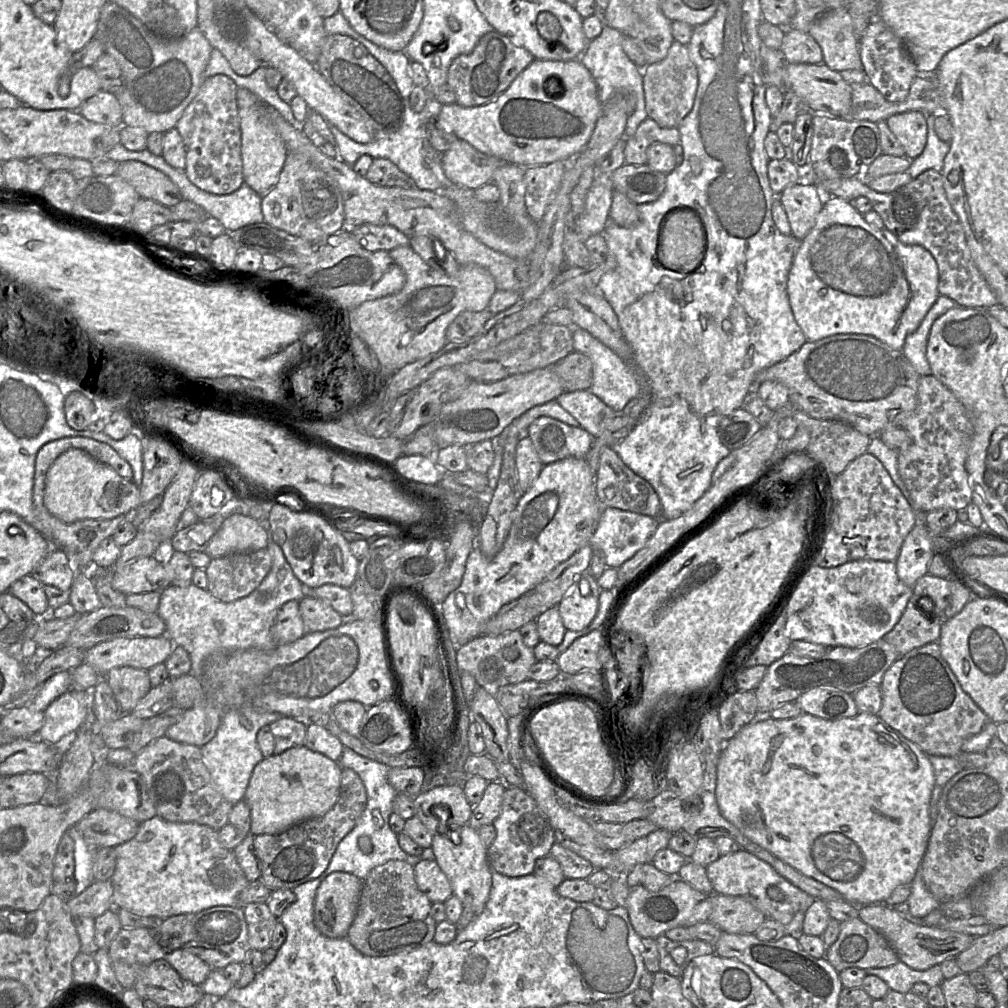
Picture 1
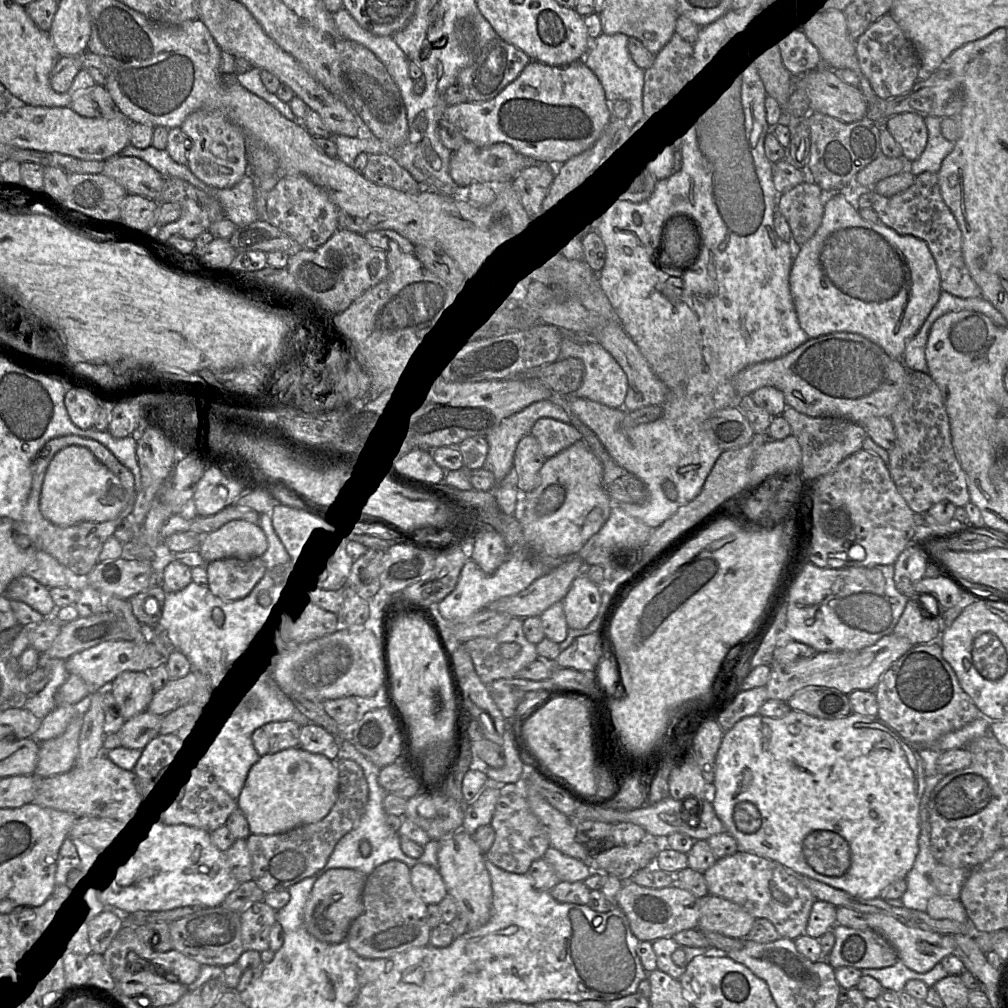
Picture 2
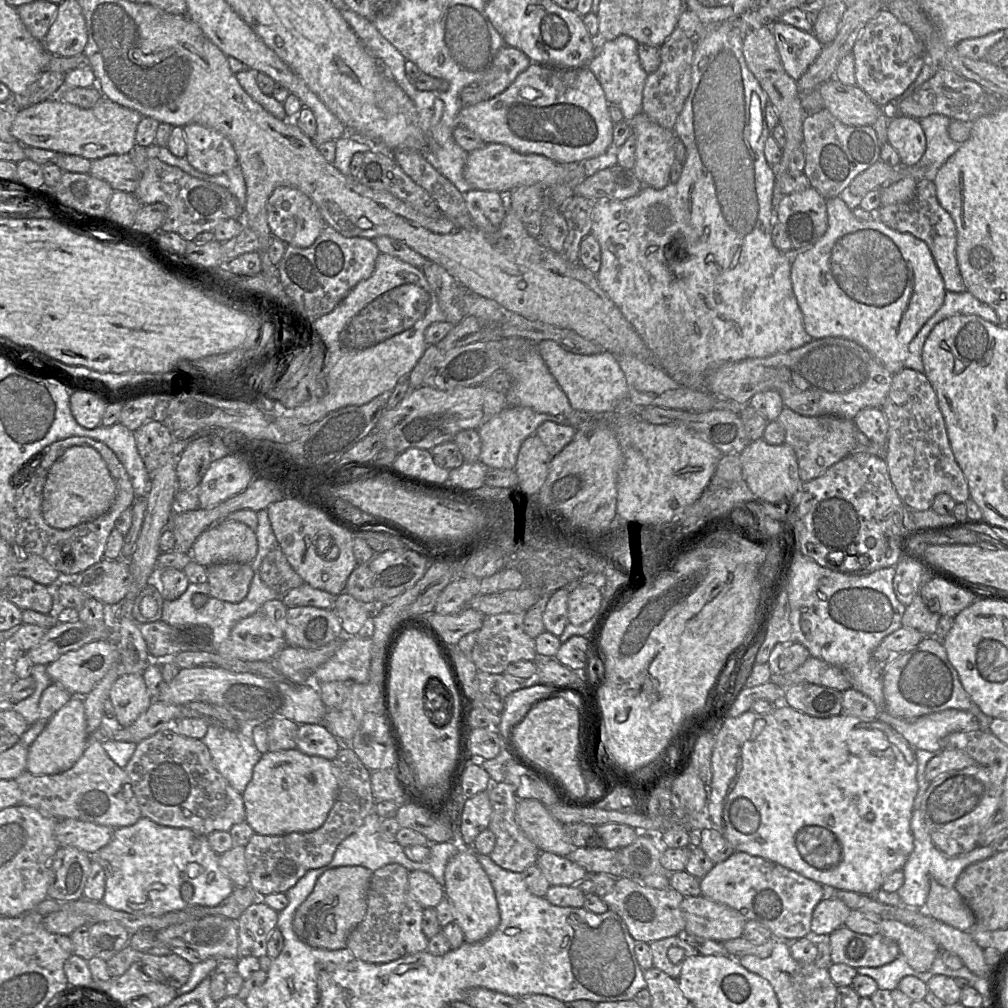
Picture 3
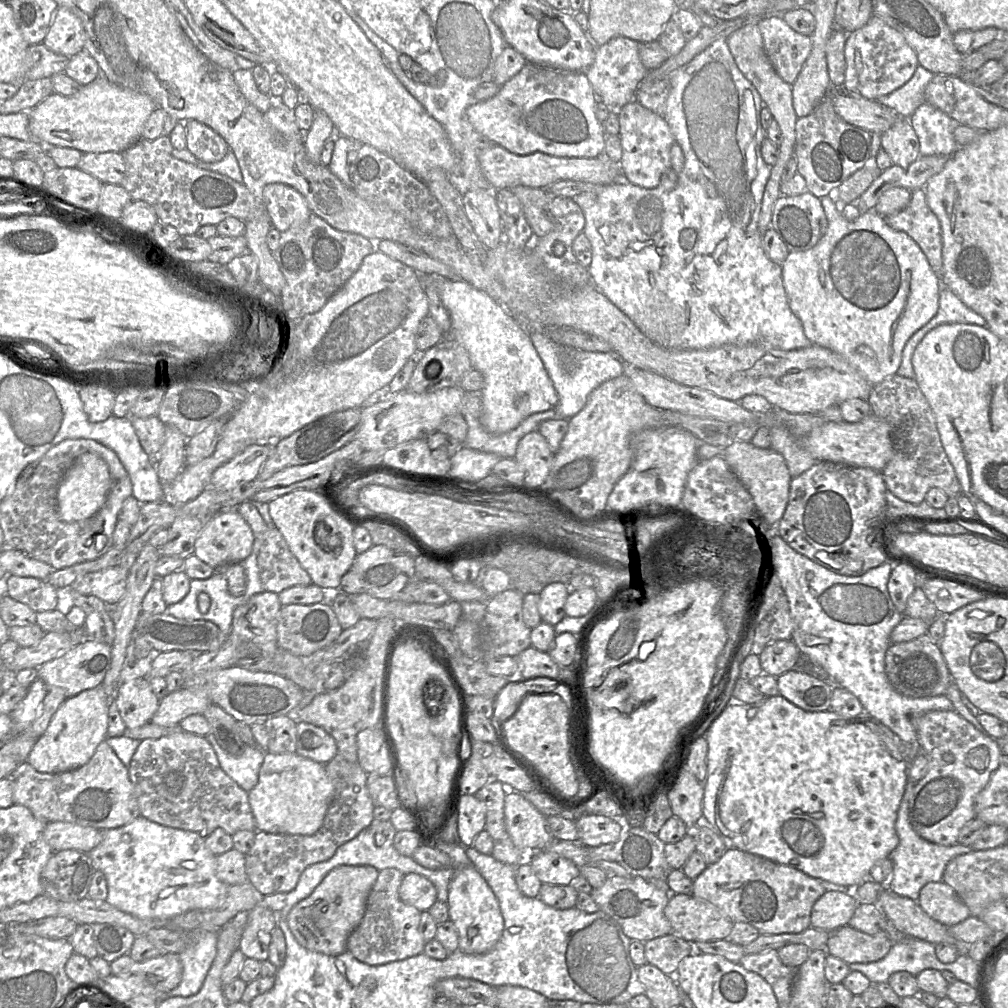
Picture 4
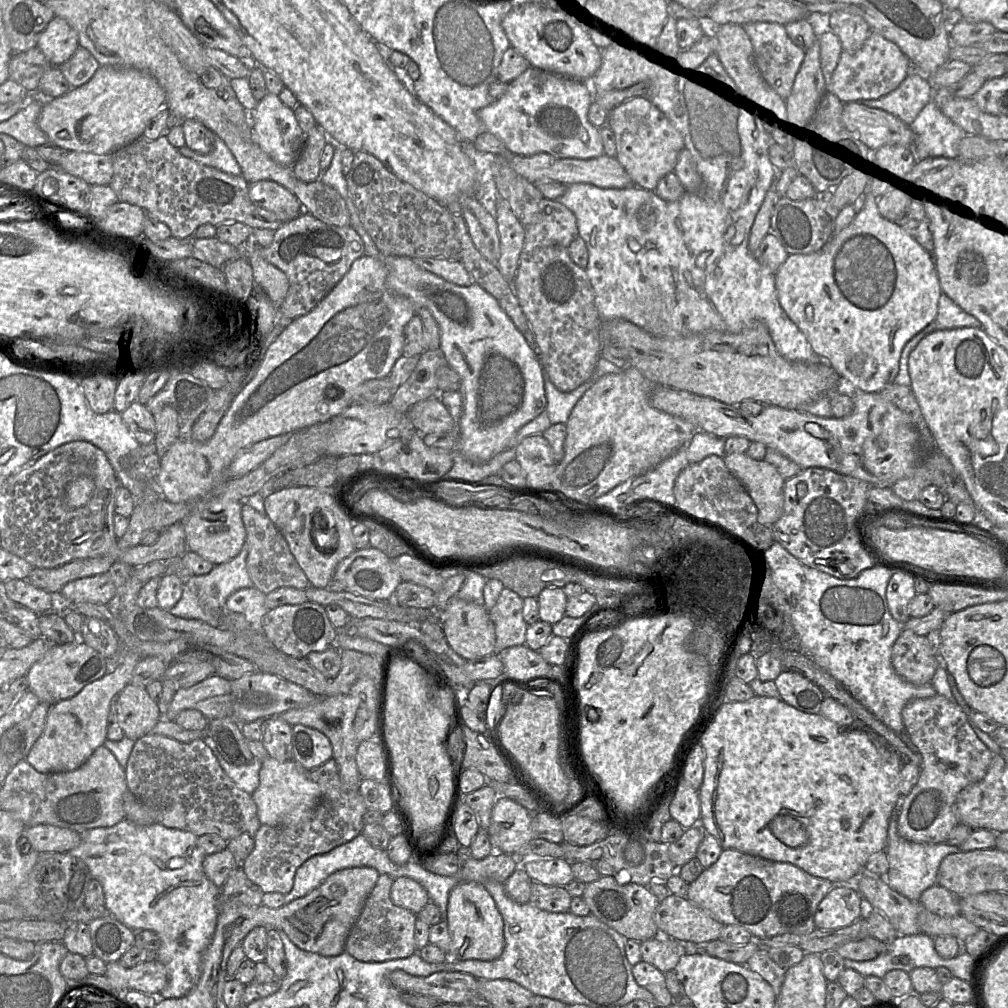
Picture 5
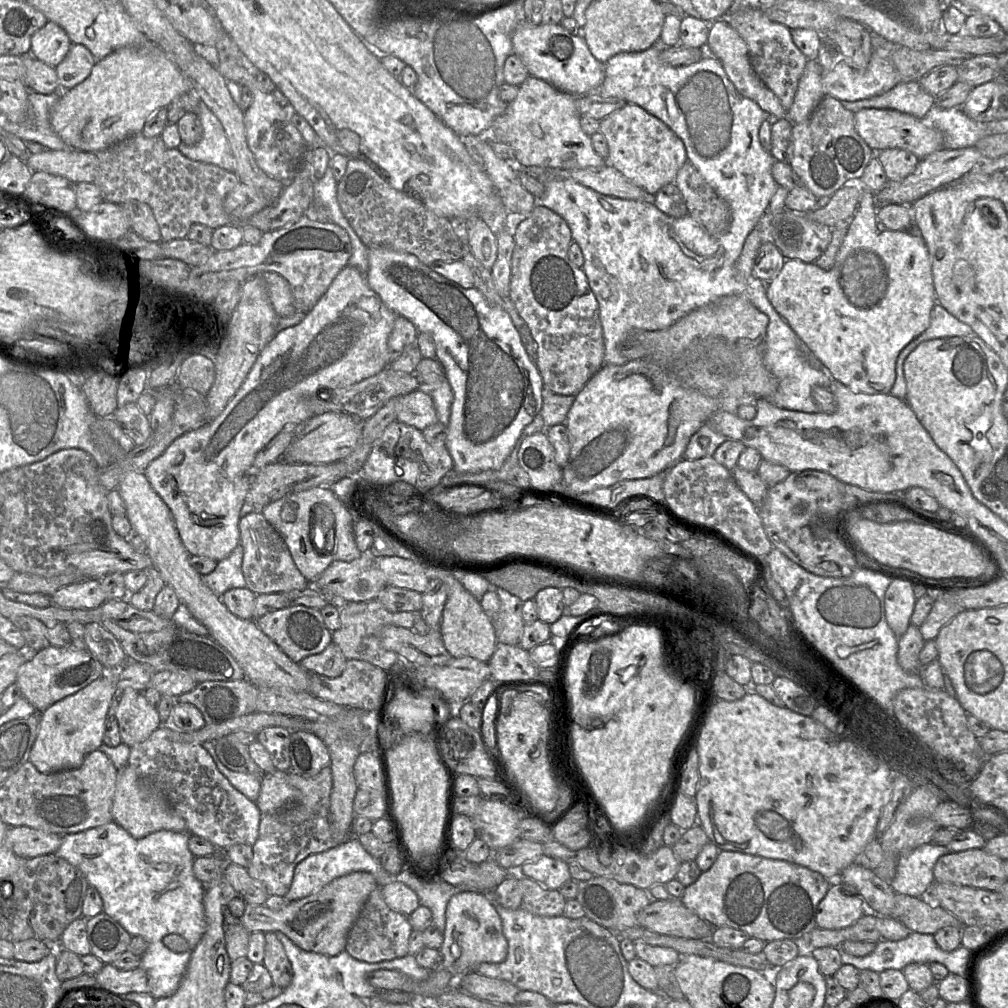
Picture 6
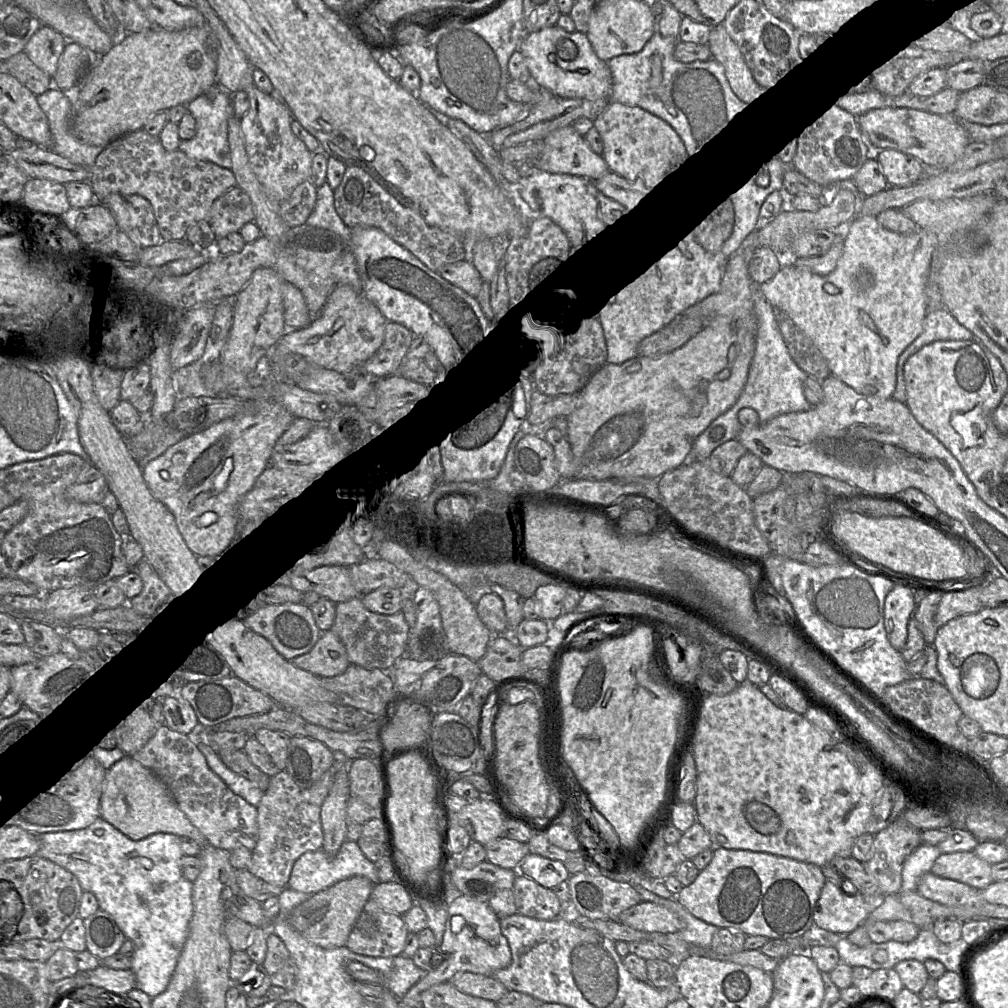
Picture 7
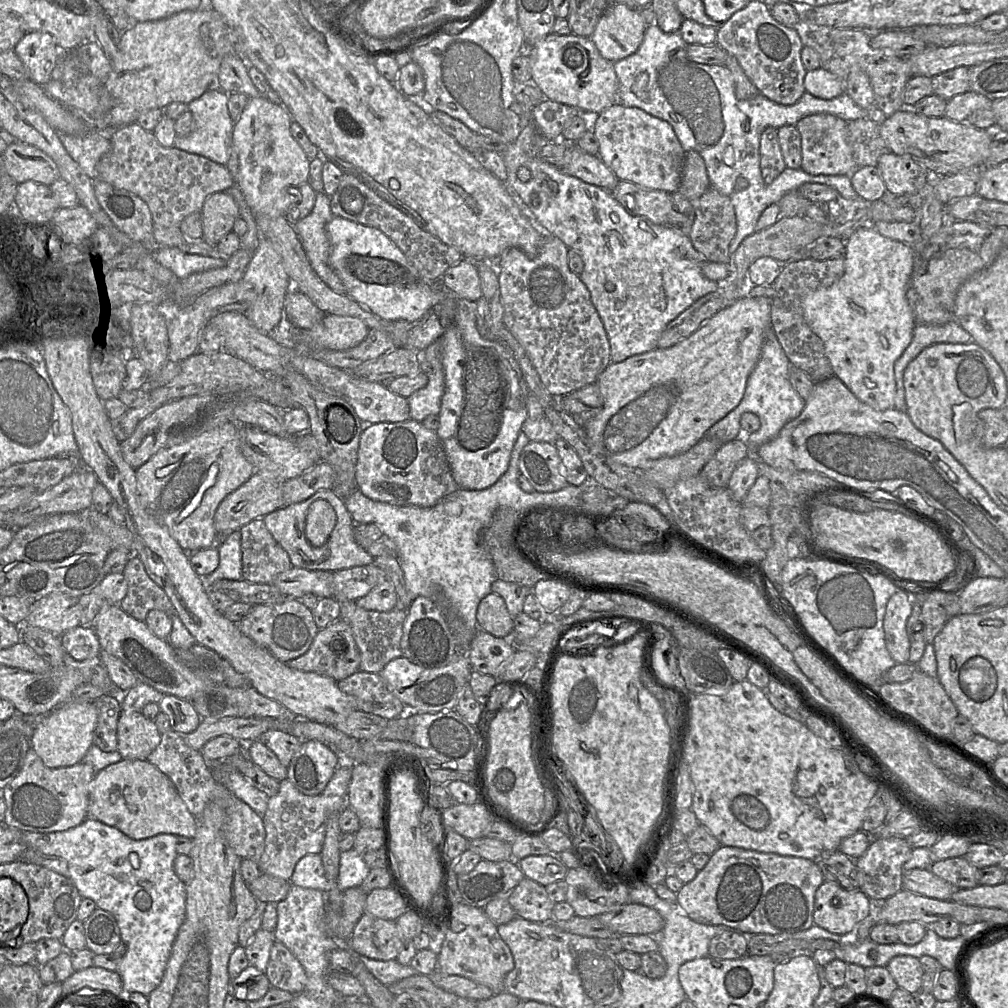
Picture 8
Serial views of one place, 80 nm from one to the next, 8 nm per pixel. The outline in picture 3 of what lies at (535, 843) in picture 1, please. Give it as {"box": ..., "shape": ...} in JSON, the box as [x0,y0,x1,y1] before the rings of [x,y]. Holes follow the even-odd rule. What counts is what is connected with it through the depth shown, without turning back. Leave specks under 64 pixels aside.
{"box":[488,782,540,873],"shape":[[[506,782],[491,783],[488,794],[492,805],[488,828],[496,837],[494,849],[489,856],[501,868],[522,873],[528,866],[536,863],[540,850],[528,839],[516,821],[516,789]]]}

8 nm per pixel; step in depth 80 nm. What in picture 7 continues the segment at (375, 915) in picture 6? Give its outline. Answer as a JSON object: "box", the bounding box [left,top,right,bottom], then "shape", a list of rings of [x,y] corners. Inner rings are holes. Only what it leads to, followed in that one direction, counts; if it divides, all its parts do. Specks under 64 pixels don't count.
{"box":[346,896,409,957],"shape":[[[370,896],[346,946],[354,953],[372,957],[401,955],[409,934],[402,916],[385,911]]]}

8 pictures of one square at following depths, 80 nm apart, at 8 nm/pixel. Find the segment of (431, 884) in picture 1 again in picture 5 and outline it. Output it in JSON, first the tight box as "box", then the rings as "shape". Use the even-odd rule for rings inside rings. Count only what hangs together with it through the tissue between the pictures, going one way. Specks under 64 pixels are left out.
{"box":[390,877,430,915],"shape":[[[409,877],[394,879],[390,898],[396,906],[405,908],[416,915],[430,902],[426,889]]]}

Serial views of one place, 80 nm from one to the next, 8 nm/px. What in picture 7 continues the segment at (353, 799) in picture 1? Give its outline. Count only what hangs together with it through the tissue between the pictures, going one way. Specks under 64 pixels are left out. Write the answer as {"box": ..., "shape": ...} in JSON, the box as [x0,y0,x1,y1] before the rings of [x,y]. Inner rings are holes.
{"box":[249,770,333,887],"shape":[[[327,770],[310,788],[300,787],[287,771],[271,777],[258,811],[258,841],[252,850],[249,872],[277,887],[287,887],[295,862],[306,852],[323,850],[321,808],[333,785],[333,770]]]}

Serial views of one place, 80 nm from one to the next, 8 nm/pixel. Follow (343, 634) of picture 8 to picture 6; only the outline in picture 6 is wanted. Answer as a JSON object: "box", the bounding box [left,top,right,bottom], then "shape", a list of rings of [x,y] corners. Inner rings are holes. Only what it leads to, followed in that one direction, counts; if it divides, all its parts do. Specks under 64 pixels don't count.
{"box":[299,642,347,678],"shape":[[[332,642],[321,653],[305,657],[299,665],[307,672],[336,678],[342,674],[346,663],[347,659],[341,649]]]}

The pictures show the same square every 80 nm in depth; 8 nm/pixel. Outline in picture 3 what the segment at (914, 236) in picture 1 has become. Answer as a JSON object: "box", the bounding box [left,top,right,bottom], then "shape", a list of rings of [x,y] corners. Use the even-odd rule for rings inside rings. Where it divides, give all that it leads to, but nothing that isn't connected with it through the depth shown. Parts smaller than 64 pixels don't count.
{"box":[876,179,967,293],"shape":[[[921,179],[917,181],[910,200],[890,206],[880,206],[876,211],[877,219],[889,228],[900,233],[910,233],[926,243],[942,277],[946,291],[955,293],[967,291],[959,272],[955,254],[956,226],[950,214],[938,202],[933,180]]]}

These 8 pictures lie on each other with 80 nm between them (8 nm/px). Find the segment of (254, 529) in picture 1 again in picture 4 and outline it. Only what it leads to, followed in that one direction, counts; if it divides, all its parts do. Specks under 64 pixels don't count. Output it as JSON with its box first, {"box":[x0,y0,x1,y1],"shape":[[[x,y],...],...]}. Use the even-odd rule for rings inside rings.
{"box":[194,508,254,569],"shape":[[[236,508],[214,515],[194,544],[194,555],[214,569],[241,562],[252,552],[254,535]]]}

